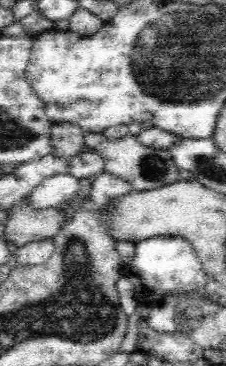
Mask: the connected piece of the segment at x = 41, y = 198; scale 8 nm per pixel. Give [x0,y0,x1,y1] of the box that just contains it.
[27,174,81,208]

